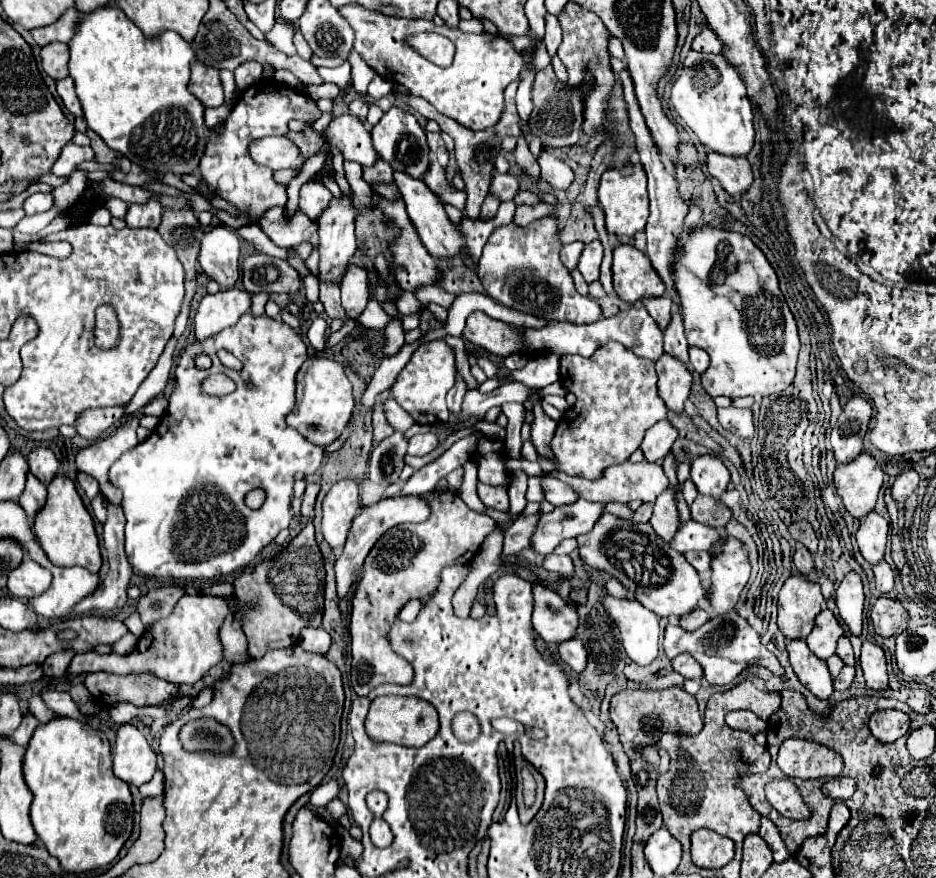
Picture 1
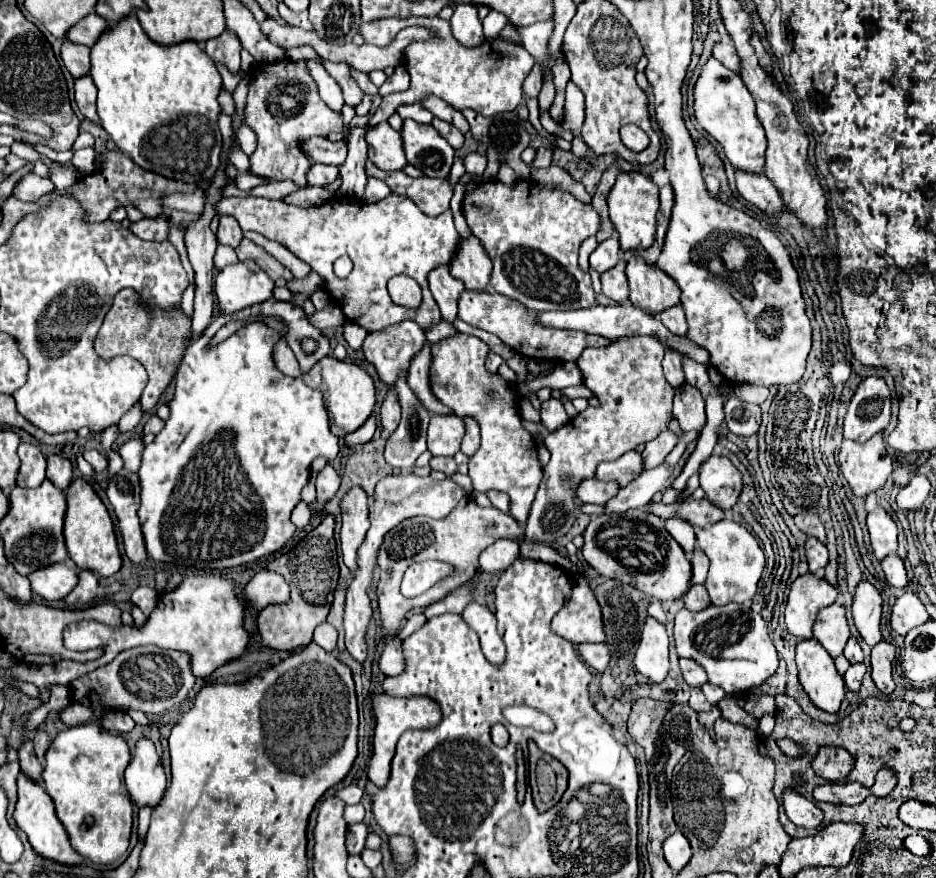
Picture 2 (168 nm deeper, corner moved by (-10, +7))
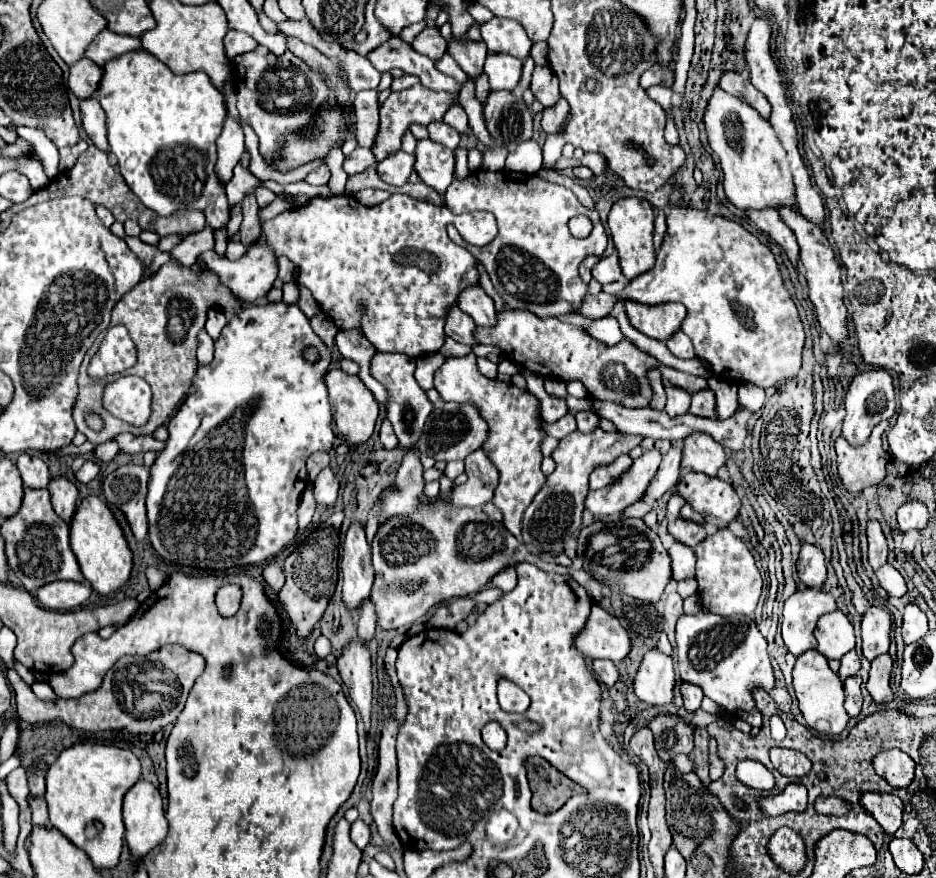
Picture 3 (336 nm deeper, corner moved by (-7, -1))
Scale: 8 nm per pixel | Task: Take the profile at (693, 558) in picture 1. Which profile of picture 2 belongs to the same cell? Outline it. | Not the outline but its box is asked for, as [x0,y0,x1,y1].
[691,550,709,584]

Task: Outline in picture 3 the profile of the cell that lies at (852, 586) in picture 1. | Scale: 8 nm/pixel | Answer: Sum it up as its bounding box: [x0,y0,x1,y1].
[860,606,892,660]

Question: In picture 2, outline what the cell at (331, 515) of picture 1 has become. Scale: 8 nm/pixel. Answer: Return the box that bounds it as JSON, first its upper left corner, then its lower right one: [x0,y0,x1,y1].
[341,488,371,574]

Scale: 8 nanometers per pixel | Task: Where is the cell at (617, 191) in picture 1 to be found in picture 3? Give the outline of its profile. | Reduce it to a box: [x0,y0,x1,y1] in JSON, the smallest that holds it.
[608,198,654,280]

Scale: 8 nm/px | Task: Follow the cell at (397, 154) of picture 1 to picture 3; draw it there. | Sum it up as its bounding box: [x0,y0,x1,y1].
[414,138,454,194]

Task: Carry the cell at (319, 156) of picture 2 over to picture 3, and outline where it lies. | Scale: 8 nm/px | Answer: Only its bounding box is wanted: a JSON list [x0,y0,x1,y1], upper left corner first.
[342,148,376,174]

